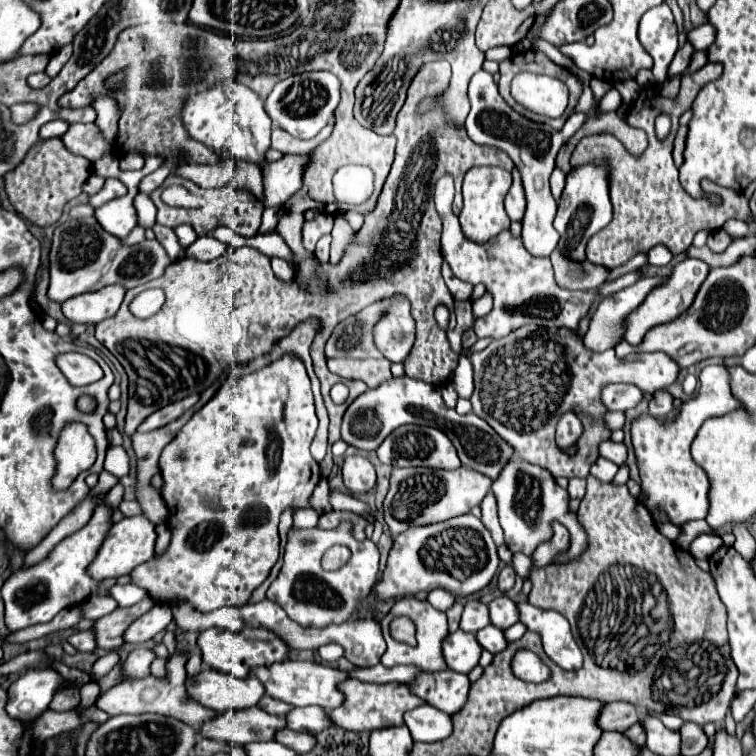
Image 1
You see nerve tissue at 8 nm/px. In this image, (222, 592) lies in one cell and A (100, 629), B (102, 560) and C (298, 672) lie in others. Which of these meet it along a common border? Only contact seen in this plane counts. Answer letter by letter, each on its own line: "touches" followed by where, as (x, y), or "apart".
A: touches (151, 598)
B: touches (143, 563)
C: apart

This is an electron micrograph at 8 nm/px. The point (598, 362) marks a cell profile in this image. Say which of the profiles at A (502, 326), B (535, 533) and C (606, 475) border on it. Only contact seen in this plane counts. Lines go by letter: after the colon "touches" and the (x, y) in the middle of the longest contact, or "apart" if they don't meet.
A: touches (534, 326)
B: touches (537, 466)
C: touches (591, 465)

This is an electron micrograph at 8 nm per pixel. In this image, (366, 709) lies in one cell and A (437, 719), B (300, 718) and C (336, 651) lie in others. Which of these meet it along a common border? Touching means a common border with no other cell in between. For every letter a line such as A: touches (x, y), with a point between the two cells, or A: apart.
A: touches (410, 710)
B: touches (328, 718)
C: apart

